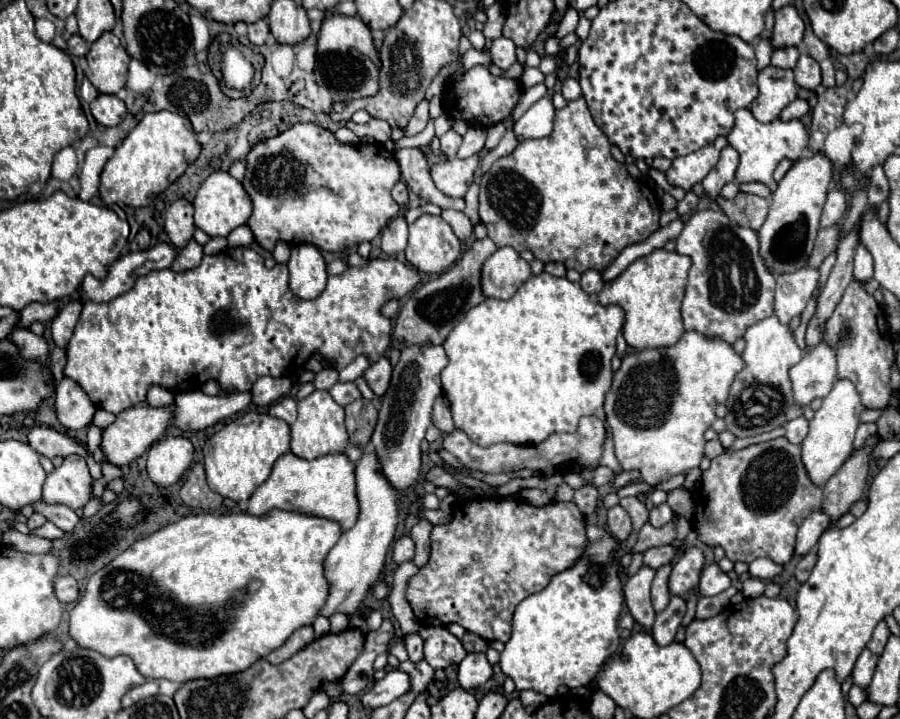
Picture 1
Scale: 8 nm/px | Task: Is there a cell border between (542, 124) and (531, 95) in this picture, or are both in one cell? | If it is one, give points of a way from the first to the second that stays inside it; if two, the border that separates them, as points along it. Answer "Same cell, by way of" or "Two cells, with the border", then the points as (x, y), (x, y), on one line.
Two cells, with the border (515, 121), (517, 121), (526, 112), (526, 109), (529, 109), (533, 104), (535, 104), (537, 100), (544, 98), (546, 95), (549, 95)

